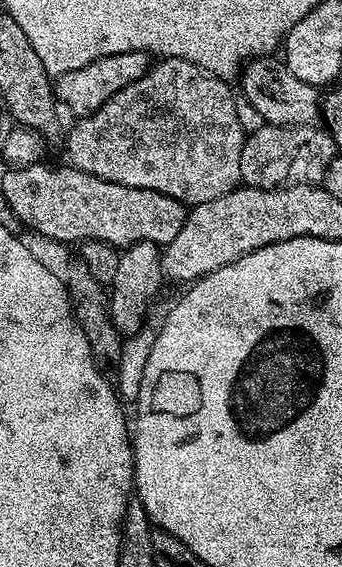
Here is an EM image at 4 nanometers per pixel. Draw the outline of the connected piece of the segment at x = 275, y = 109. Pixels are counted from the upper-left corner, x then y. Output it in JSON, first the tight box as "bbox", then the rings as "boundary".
{"bbox":[241,55,321,125],"boundary":[[[268,55],[255,57],[241,70],[242,100],[248,101],[268,125],[315,125],[321,117],[321,93],[316,86],[305,83],[289,71],[286,60]]]}

